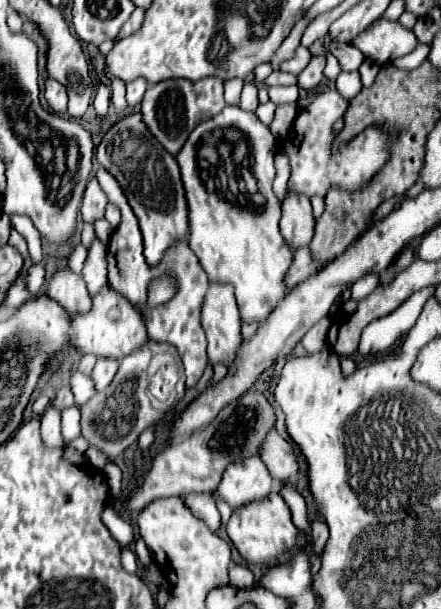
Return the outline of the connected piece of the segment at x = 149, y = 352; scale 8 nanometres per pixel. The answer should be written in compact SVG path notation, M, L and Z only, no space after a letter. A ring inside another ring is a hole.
M149 342L147 346L141 346L133 354L121 360L119 372L115 374L113 382L109 384L107 390L95 394L87 404L81 406L81 436L89 442L89 446L97 448L101 454L109 458L117 458L123 454L125 448L129 448L133 442L137 442L139 434L155 424L159 418L163 418L165 412L169 410L157 410L153 404L149 404L149 394L147 394L147 378L145 370L149 360L159 354L159 352L169 352L171 356L177 356L175 346L171 344L155 344ZM135 378L137 378L137 390L135 390ZM137 404L137 410L135 410Z

